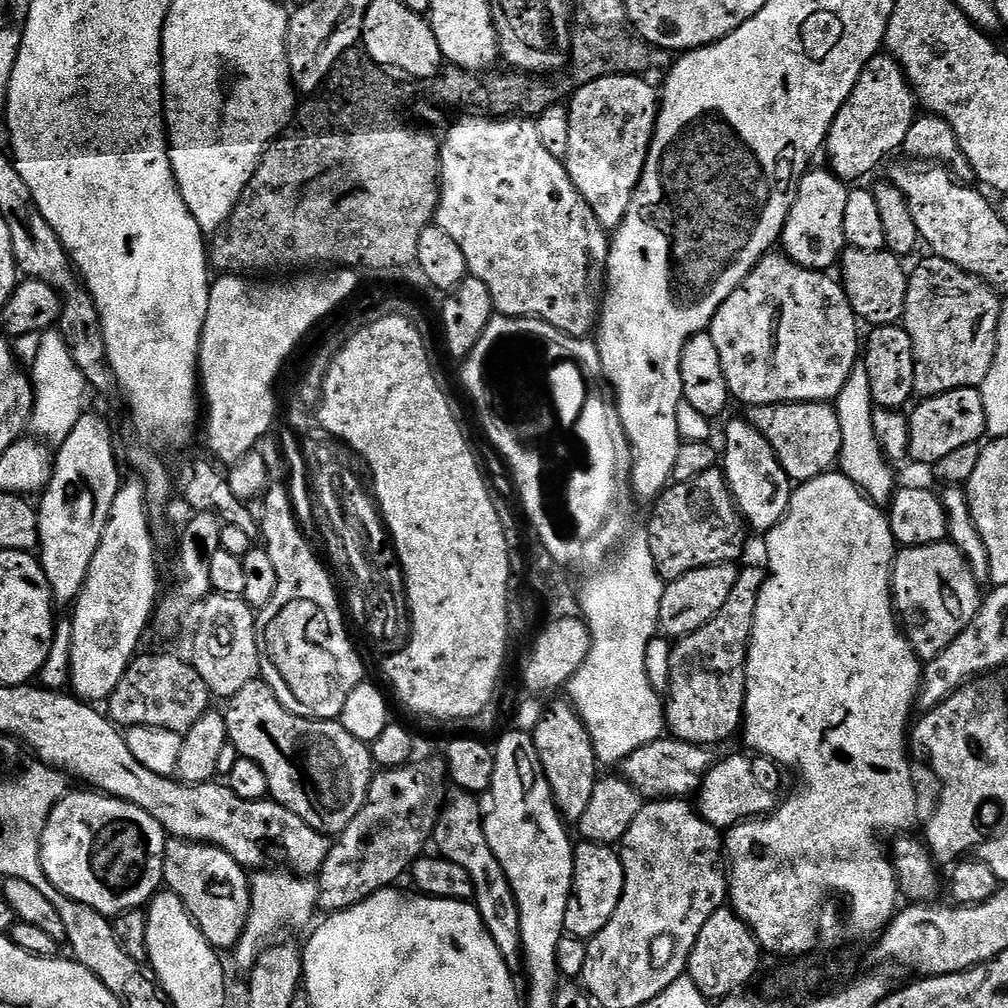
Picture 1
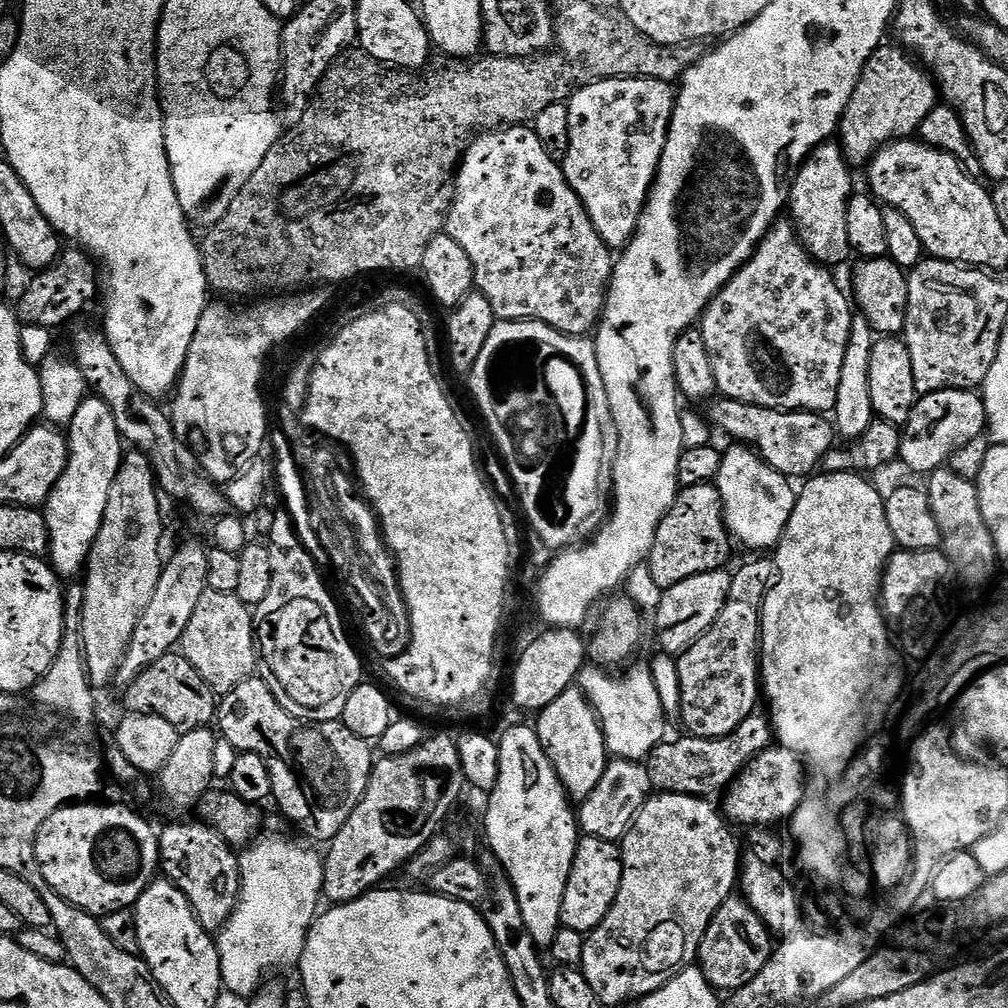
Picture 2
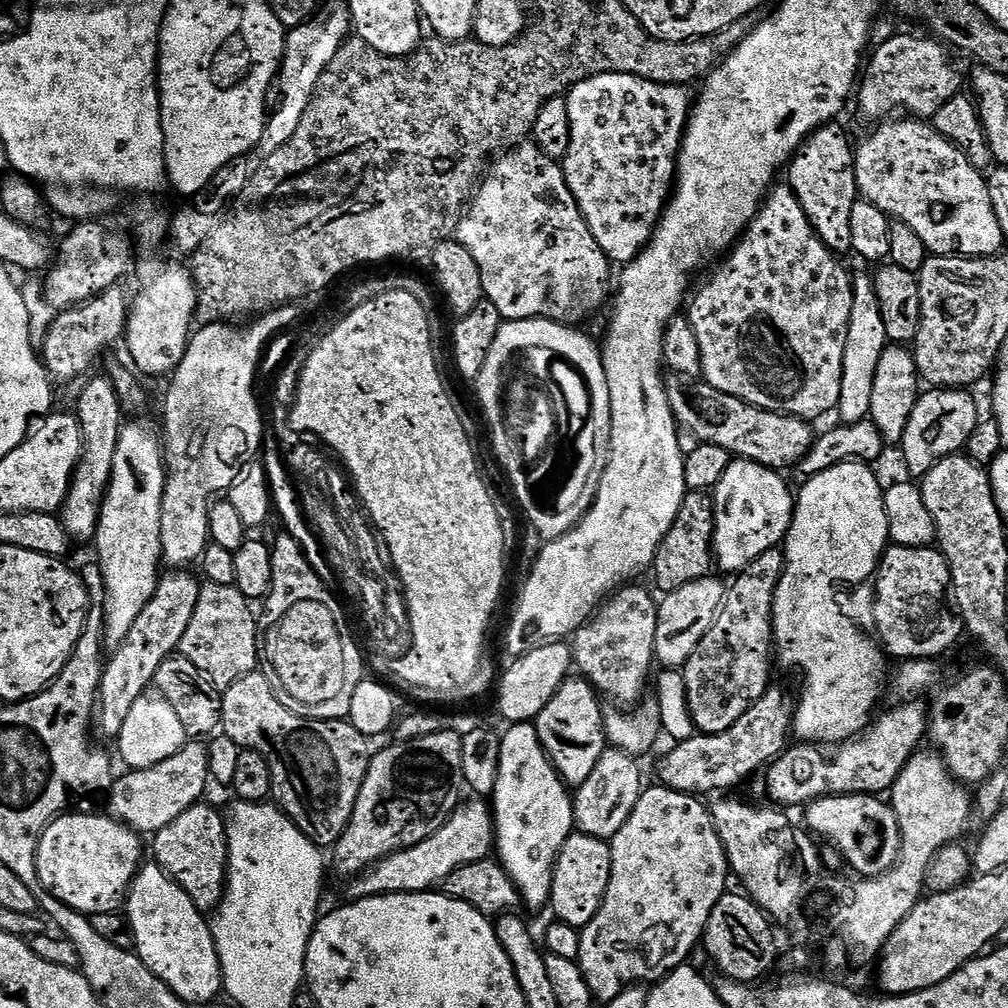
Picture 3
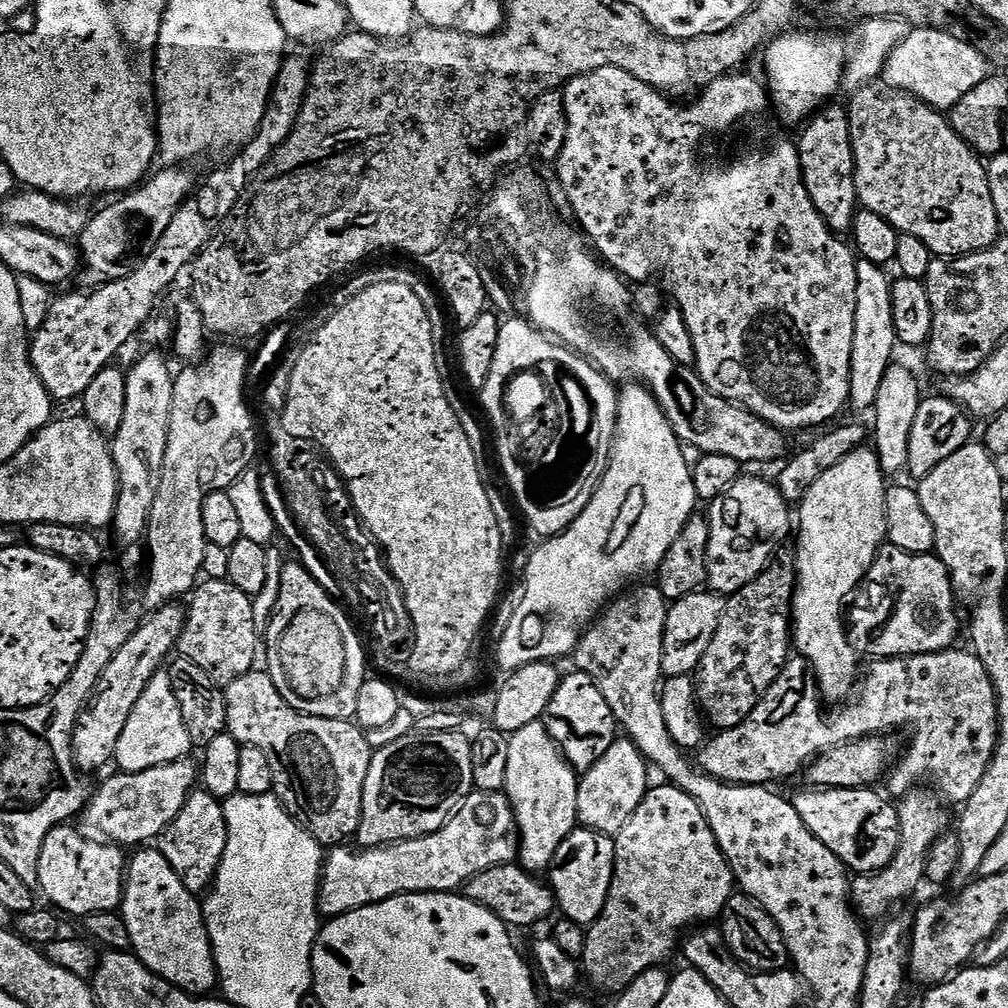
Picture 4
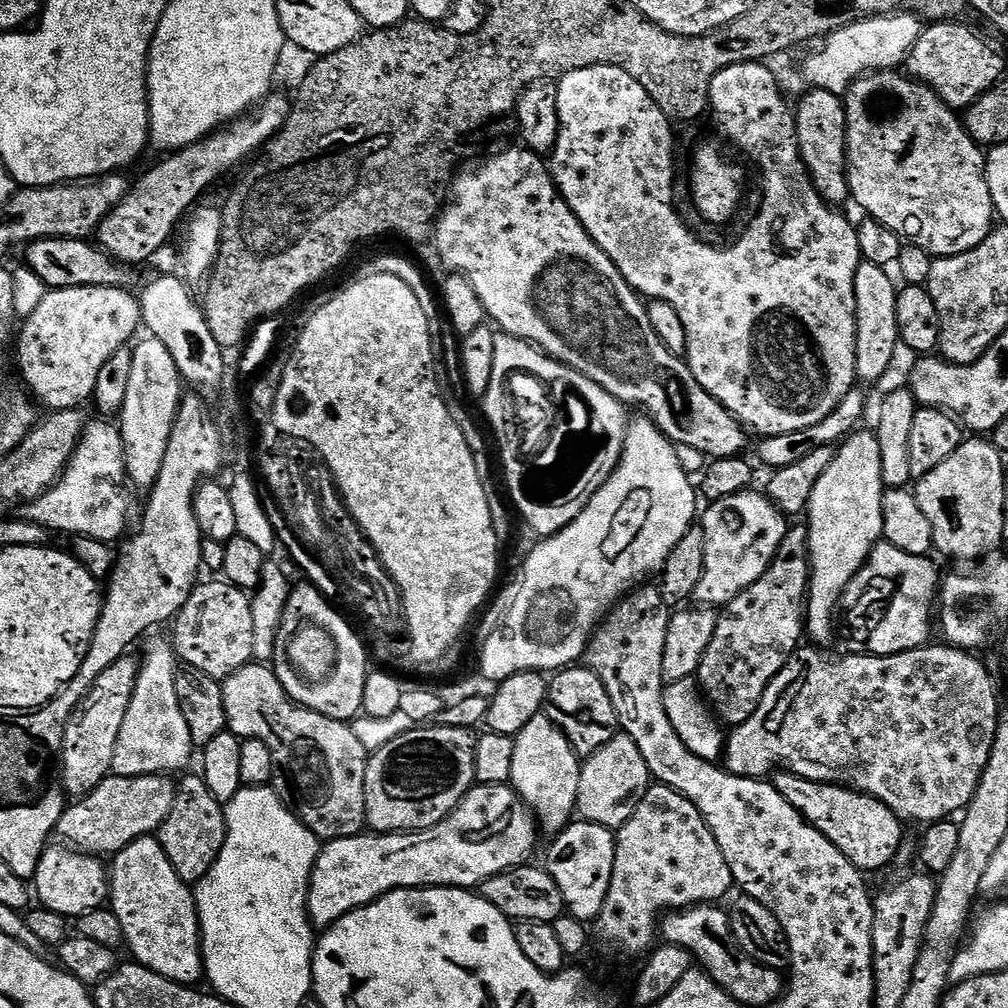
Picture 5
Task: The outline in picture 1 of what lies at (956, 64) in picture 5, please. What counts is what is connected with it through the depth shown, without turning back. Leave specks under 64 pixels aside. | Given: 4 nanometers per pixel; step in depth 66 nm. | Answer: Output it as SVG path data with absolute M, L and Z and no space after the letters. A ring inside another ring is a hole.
M878 54L870 58L850 98L846 98L828 131L827 167L845 182L863 181L860 179L870 175L891 152L899 153L903 149L906 133L910 131L917 115L916 94L904 77L900 63L887 54Z

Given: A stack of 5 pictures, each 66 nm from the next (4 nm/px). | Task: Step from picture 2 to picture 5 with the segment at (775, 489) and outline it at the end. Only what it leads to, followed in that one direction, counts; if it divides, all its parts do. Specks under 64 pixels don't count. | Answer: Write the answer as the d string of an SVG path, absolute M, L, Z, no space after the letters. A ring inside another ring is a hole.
M745 490L711 501L705 512L703 509L704 569L694 595L697 605L723 606L738 598L742 590L766 574L784 541L790 527L789 521L763 491L756 491Z

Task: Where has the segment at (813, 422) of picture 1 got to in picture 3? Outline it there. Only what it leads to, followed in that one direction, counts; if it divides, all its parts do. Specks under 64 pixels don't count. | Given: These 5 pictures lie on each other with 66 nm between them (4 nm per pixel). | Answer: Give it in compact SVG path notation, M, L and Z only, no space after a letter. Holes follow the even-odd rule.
M673 375L666 387L677 425L685 433L695 436L701 444L717 444L722 446L722 450L732 453L733 457L753 460L777 470L785 470L791 464L792 467L799 465L812 449L813 425L798 416L786 416L783 412L768 412L765 408L756 408L745 400L722 394L706 382L697 382L687 376Z

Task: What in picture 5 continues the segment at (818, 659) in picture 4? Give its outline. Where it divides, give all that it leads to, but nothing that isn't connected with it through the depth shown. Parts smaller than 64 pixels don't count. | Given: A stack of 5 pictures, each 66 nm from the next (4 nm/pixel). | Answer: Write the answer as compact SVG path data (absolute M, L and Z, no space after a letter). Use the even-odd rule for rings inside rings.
M857 430L847 437L836 448L836 456L826 466L814 486L808 499L806 509L806 527L808 529L808 595L806 597L806 632L809 637L817 640L817 645L824 644L832 636L832 615L841 603L844 590L868 560L872 549L881 543L882 530L882 498L886 491L882 478L882 450L878 446L875 431Z

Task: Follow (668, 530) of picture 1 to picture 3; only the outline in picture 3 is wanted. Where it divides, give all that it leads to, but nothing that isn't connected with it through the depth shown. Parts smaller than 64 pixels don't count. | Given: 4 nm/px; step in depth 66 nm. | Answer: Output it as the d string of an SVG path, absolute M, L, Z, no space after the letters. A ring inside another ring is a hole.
M689 491L678 510L678 518L674 518L674 526L670 526L666 538L662 538L658 546L654 573L656 572L656 584L661 588L661 593L678 590L684 584L701 580L713 571L712 539L715 530L716 506L713 497L708 492Z

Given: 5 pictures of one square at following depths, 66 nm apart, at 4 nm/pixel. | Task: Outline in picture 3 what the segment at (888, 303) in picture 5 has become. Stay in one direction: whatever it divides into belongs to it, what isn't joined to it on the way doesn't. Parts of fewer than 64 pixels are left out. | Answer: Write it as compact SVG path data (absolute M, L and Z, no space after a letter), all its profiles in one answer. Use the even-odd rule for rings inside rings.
M864 272L855 273L852 282L850 326L846 334L846 350L842 358L842 394L838 405L841 421L856 424L870 416L870 402L874 398L874 378L878 374L878 362L890 347L886 334L886 322L882 318L882 306L878 302L876 281Z

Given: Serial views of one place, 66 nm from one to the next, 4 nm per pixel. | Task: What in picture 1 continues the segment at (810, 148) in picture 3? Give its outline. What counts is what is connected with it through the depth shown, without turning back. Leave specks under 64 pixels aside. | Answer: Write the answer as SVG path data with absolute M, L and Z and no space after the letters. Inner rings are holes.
M827 167L815 168L800 177L800 185L796 187L796 197L788 211L779 243L784 244L783 255L798 266L815 272L828 272L837 267L840 257L844 255L846 245L842 221L850 188Z

